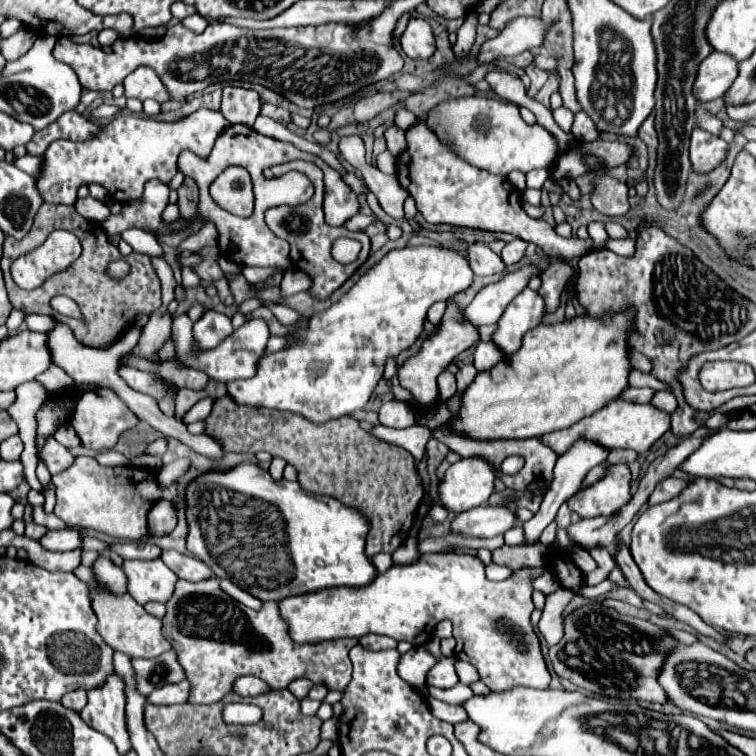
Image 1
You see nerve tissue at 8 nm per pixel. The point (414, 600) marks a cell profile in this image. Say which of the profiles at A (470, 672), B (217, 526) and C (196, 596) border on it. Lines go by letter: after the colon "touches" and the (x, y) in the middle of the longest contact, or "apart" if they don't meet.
A: touches (471, 664)
B: touches (329, 588)
C: touches (307, 643)

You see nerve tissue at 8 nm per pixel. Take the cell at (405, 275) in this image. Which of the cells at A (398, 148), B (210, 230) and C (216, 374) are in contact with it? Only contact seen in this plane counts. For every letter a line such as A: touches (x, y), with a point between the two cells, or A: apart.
A: apart
B: apart
C: touches (251, 376)

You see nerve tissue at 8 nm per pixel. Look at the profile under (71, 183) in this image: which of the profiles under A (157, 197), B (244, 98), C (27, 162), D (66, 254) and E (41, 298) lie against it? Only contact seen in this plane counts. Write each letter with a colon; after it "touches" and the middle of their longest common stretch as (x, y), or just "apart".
A: touches (144, 185)
B: touches (224, 117)
C: touches (39, 167)
D: apart
E: touches (59, 203)

